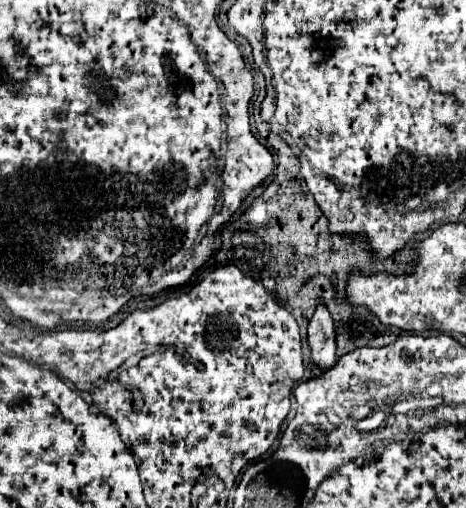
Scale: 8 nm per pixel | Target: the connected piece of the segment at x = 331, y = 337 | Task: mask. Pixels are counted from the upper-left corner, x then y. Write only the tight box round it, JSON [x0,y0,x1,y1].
[308,302,336,368]

